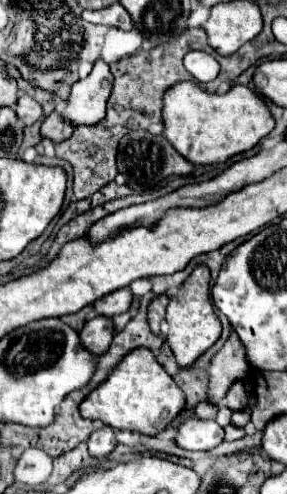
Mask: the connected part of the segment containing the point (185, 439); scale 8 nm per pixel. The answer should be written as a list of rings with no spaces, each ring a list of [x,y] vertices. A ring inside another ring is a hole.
[[[188,418],[178,426],[176,444],[186,450],[212,450],[224,442],[224,428],[216,420]]]

